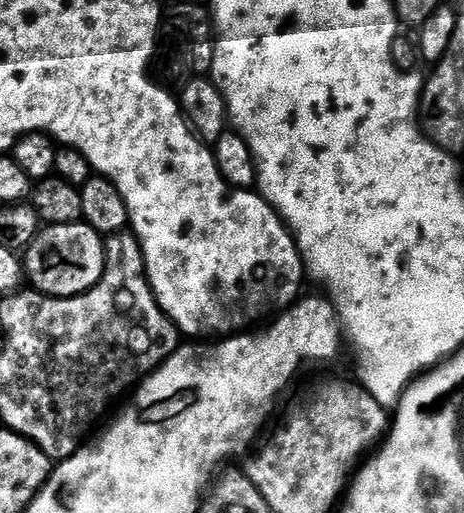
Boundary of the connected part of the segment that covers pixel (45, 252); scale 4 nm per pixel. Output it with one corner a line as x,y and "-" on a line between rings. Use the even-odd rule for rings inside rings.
83,220
74,224
45,225
22,258
27,281
41,295
50,298
73,298
84,294
102,280
104,244
105,239
99,232

